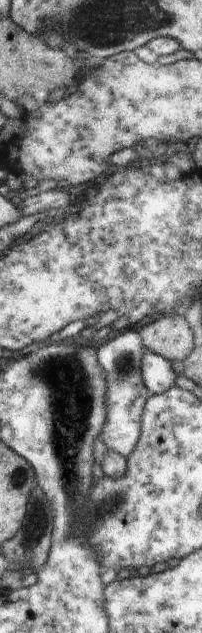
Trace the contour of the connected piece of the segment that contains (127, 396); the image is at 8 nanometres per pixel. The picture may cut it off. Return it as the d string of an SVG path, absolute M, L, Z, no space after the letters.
M130 329L117 335L115 339L108 339L107 343L97 351L97 361L103 369L105 377L105 405L107 405L107 423L99 435L100 440L108 449L113 449L128 457L137 445L141 437L141 416L145 401L149 399L150 393L143 383L141 375L141 359L143 359L144 345L140 333Z

